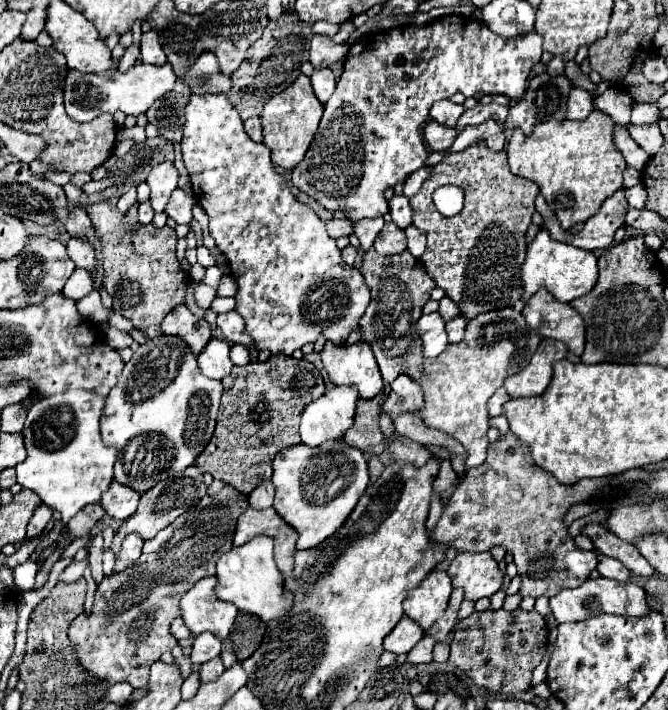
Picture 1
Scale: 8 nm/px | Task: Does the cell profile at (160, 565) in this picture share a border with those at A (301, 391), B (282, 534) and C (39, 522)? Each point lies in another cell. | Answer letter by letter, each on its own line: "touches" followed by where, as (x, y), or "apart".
A: touches (231, 485)
B: touches (236, 525)
C: apart

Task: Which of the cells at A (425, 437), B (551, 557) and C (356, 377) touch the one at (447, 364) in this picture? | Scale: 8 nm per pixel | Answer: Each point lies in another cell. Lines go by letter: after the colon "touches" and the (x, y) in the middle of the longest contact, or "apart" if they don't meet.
A: touches (448, 434)
B: touches (483, 462)
C: apart

